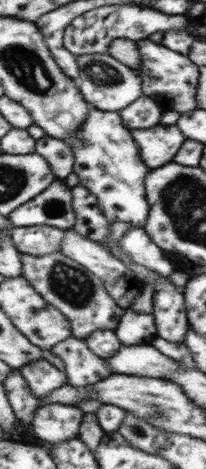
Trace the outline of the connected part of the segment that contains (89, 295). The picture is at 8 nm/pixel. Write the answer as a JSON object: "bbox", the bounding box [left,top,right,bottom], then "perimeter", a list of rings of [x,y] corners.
{"bbox":[20,251,125,339],"perimeter":[[[60,251],[42,256],[20,253],[22,277],[32,285],[38,294],[69,320],[72,337],[87,339],[100,329],[116,330],[125,309],[114,300],[104,286],[104,282],[75,260]]]}

